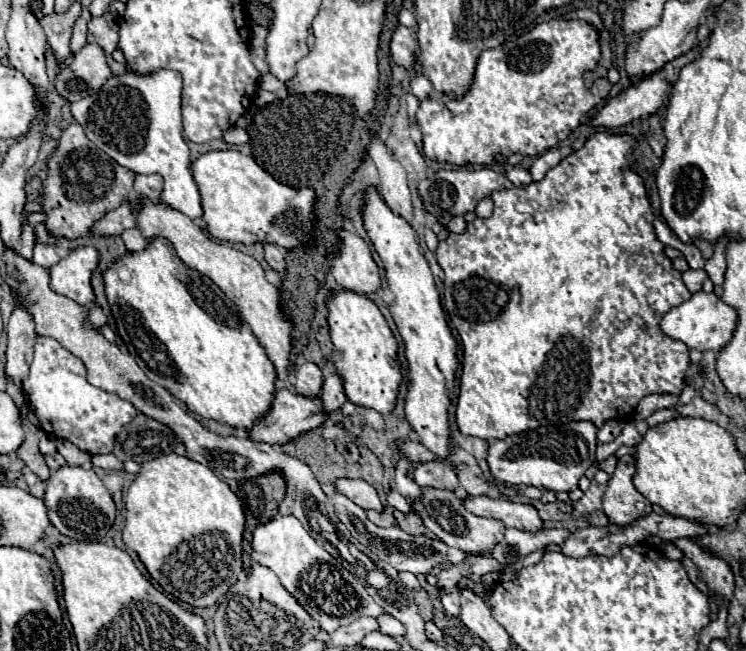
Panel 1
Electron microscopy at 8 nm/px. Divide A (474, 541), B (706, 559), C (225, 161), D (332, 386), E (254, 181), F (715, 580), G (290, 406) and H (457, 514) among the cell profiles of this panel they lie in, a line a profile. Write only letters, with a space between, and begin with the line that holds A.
A H
B F
C E
D
G

